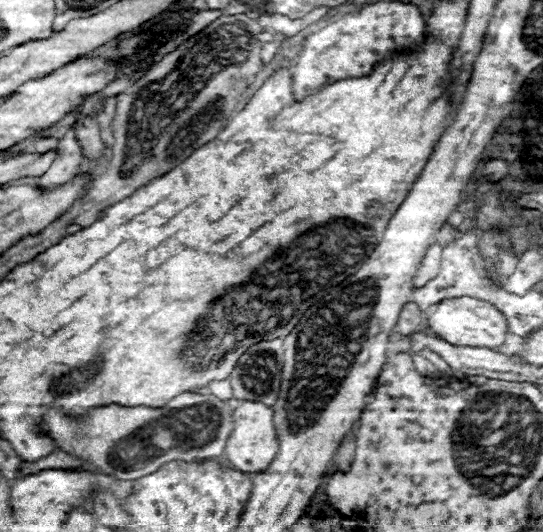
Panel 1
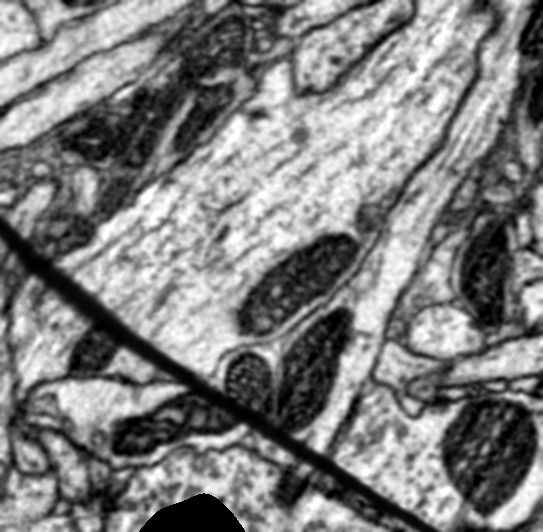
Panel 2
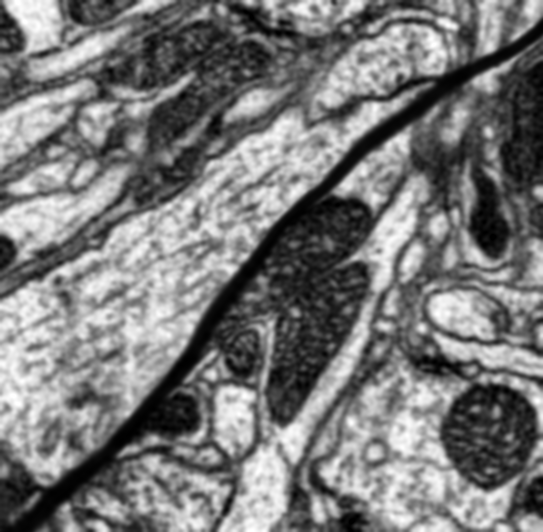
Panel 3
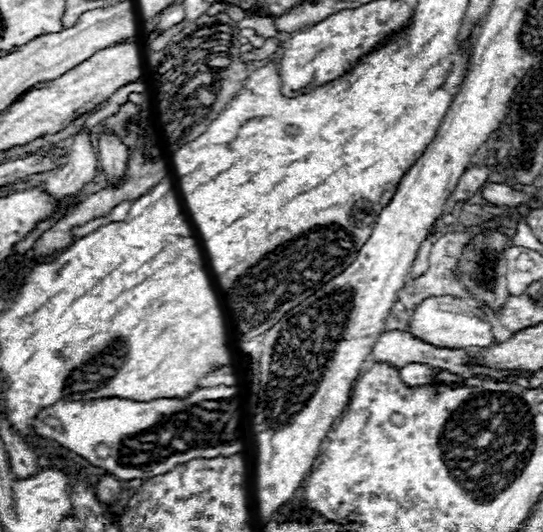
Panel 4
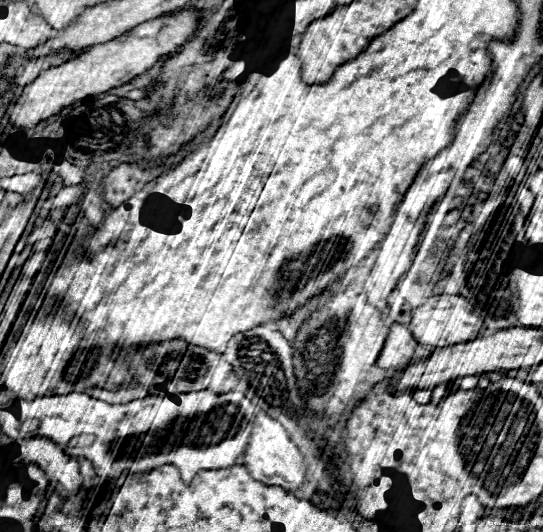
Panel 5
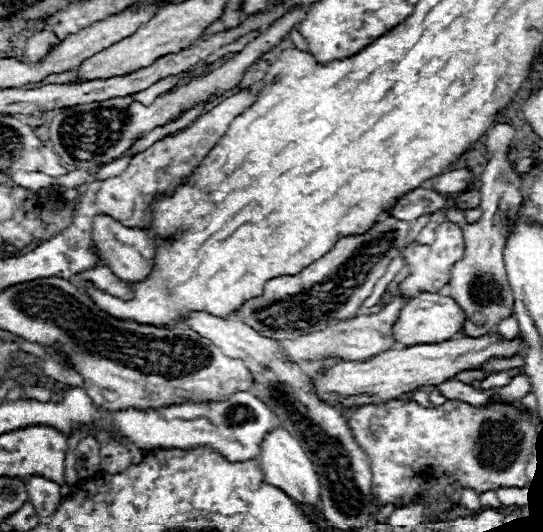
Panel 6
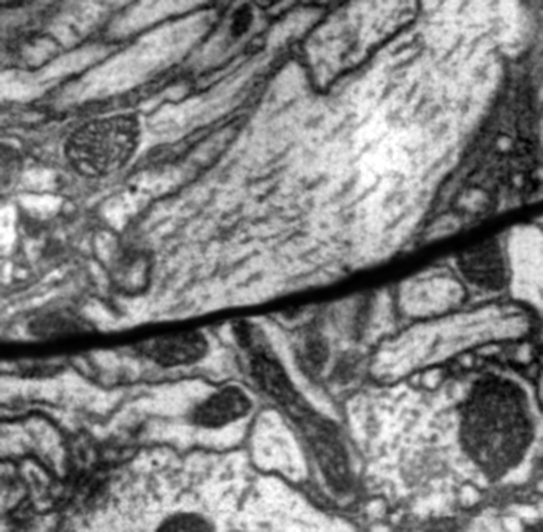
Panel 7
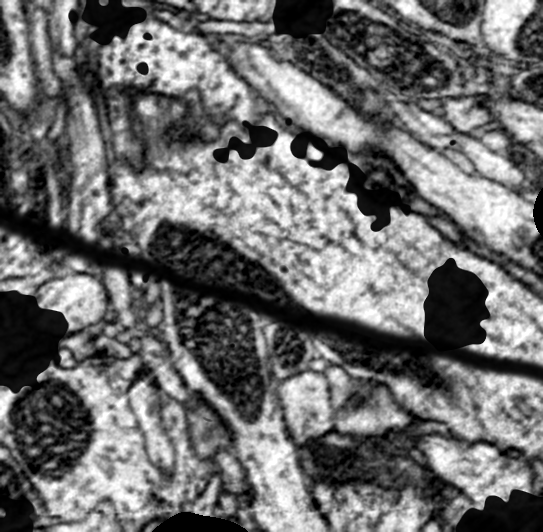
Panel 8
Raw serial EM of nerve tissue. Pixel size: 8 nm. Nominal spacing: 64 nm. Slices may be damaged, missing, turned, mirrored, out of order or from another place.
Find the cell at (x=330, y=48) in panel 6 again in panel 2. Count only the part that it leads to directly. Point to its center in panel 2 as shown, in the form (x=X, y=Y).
(x=326, y=54)

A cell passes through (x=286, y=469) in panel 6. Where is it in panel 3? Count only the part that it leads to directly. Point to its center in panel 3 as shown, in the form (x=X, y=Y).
(x=234, y=426)

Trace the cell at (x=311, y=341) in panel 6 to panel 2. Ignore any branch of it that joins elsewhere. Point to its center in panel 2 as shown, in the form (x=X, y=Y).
(x=396, y=366)

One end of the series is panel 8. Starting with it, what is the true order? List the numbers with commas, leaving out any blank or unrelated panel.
8, 3, 1, 4, 2, 5, 7, 6

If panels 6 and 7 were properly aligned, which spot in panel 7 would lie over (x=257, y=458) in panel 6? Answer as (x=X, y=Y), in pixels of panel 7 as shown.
(x=253, y=443)

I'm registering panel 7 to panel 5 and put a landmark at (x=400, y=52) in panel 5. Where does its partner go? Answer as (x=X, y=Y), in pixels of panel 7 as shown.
(x=403, y=61)

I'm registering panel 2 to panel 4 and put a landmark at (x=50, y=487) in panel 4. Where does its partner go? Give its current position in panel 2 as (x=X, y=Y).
(x=48, y=481)

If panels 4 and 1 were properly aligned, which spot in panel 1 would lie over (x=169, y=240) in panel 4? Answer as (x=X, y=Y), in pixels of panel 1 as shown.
(x=149, y=244)

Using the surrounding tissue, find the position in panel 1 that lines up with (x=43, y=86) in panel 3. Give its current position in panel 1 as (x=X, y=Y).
(x=34, y=77)

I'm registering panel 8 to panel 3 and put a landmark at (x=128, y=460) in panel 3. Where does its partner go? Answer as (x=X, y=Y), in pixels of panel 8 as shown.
(x=407, y=455)

